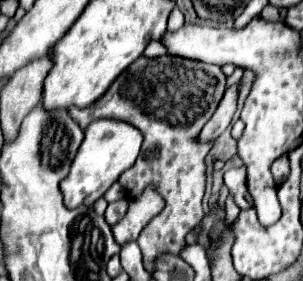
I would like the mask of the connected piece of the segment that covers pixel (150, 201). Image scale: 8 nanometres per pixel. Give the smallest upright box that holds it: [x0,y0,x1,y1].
[112,188,164,246]

